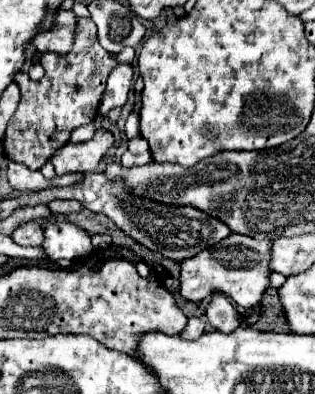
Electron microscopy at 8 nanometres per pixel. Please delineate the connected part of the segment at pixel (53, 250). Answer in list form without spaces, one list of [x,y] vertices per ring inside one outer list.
[[[50,222],[44,228],[42,248],[50,260],[78,260],[94,252],[88,232],[72,222]]]

